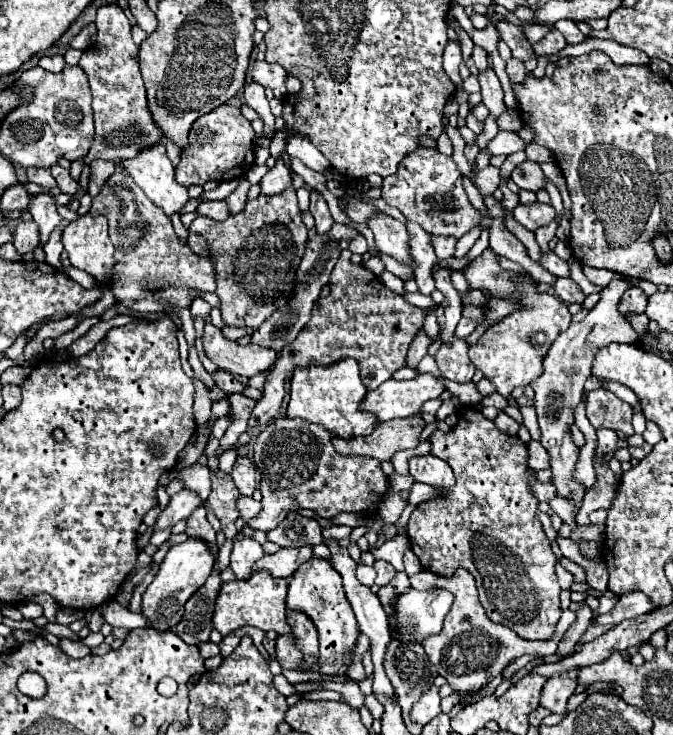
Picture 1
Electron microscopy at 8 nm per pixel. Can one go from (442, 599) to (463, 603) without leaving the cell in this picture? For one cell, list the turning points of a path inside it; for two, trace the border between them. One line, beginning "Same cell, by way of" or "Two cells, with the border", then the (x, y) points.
Two cells, with the border (411, 587), (419, 591), (448, 590), (454, 597), (452, 607), (448, 612), (447, 618), (444, 620), (440, 633), (424, 638), (424, 641), (421, 643)

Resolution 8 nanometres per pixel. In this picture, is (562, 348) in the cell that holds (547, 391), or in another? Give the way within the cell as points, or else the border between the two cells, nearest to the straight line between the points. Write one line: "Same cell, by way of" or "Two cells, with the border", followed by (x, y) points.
Same cell, by way of (557, 363)

